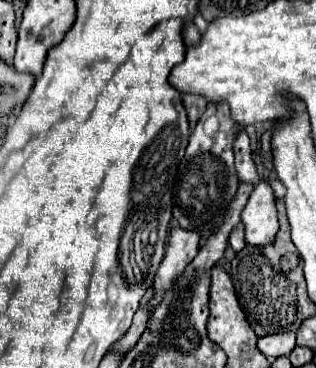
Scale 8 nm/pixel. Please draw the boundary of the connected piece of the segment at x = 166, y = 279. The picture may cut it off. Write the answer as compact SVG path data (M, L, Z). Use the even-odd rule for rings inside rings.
M178 226L172 228L166 256L164 256L164 260L160 264L160 270L156 274L156 280L154 280L152 308L162 300L164 290L168 290L172 286L174 278L186 268L186 264L194 260L194 256L198 254L198 248L200 248L198 242L200 242L200 234L198 232L182 230Z

